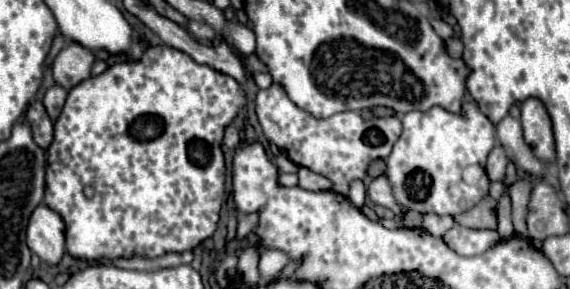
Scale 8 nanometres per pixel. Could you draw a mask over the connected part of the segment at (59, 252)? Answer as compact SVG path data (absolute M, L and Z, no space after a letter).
M39 204L29 218L27 246L51 266L55 266L65 252L65 224L61 216L45 204Z

